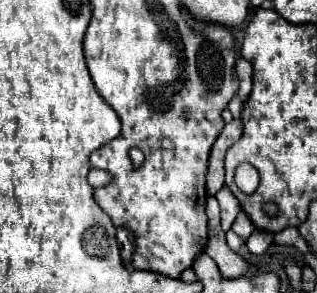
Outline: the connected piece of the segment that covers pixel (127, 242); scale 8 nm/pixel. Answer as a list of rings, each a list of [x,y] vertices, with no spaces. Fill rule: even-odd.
[[[118,228],[116,240],[118,240],[118,244],[120,244],[122,262],[128,266],[130,260],[132,260],[132,252],[134,252],[134,238],[132,238],[132,234],[130,234],[126,228]]]

